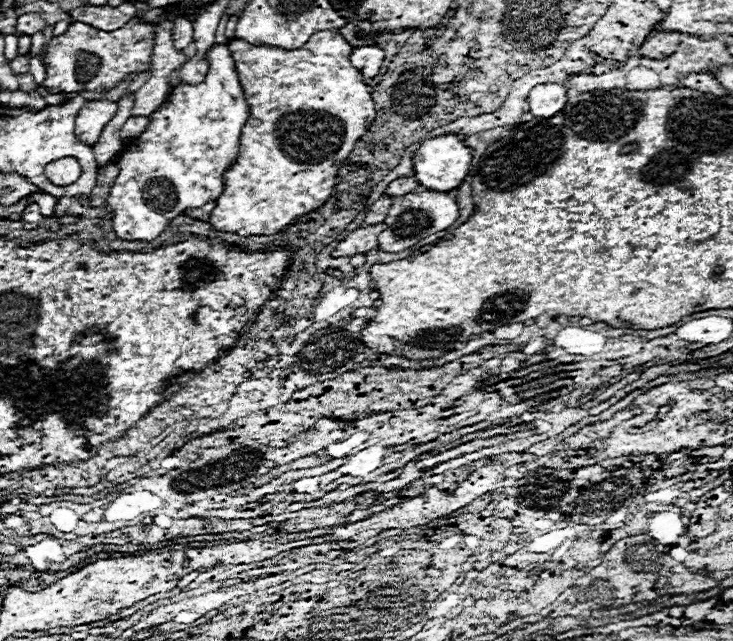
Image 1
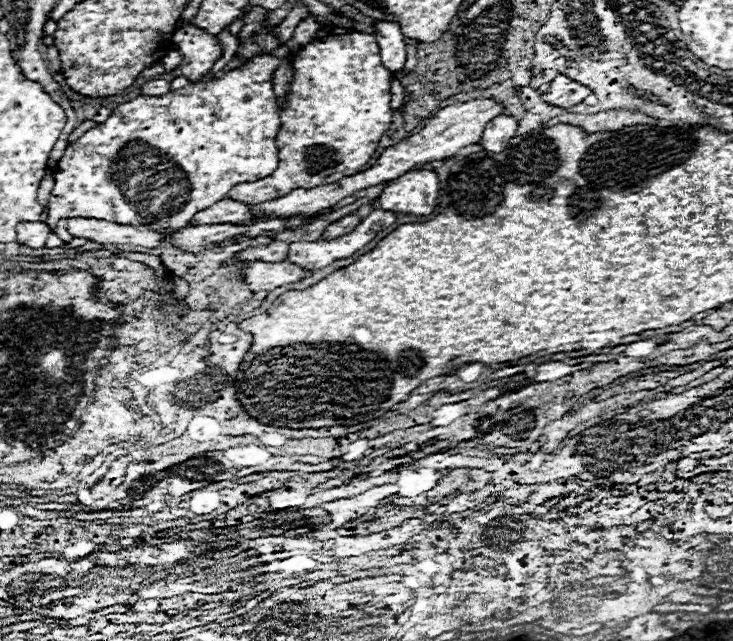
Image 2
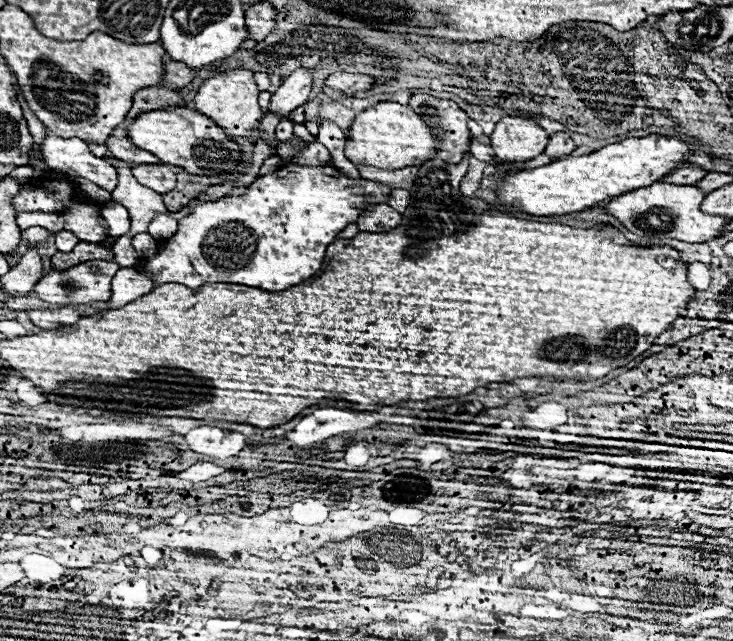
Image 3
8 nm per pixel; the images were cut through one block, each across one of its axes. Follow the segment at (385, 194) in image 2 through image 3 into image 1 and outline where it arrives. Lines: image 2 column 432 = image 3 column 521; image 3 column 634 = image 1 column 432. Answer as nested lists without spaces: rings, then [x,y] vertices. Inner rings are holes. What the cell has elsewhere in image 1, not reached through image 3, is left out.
[[[444,134],[444,136],[424,140],[422,146],[416,150],[412,162],[414,162],[414,176],[418,178],[420,186],[424,186],[428,190],[450,192],[464,182],[464,178],[470,170],[472,152],[464,144],[464,138],[460,138],[458,134]]]

